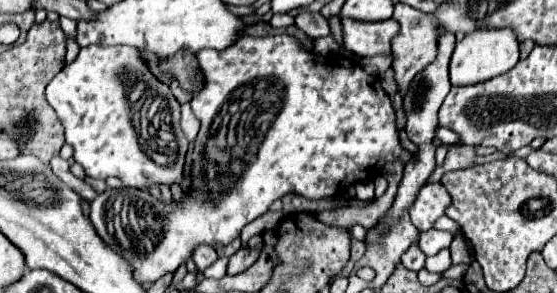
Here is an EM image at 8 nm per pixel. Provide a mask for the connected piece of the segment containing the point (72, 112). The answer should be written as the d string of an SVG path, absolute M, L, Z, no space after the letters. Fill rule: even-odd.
M89 46L81 48L77 60L67 64L47 86L47 102L53 106L61 124L65 126L65 140L75 148L75 162L79 162L87 176L91 178L121 178L125 188L149 190L155 184L181 184L183 178L183 164L189 140L179 128L179 102L173 98L167 84L159 82L145 62L141 60L137 48L133 46ZM125 74L139 76L147 88L153 88L159 96L163 96L169 104L171 118L173 118L173 134L177 138L179 150L177 160L167 166L155 164L141 148L137 140L137 132L131 122L131 106L129 106L129 86L123 82Z

